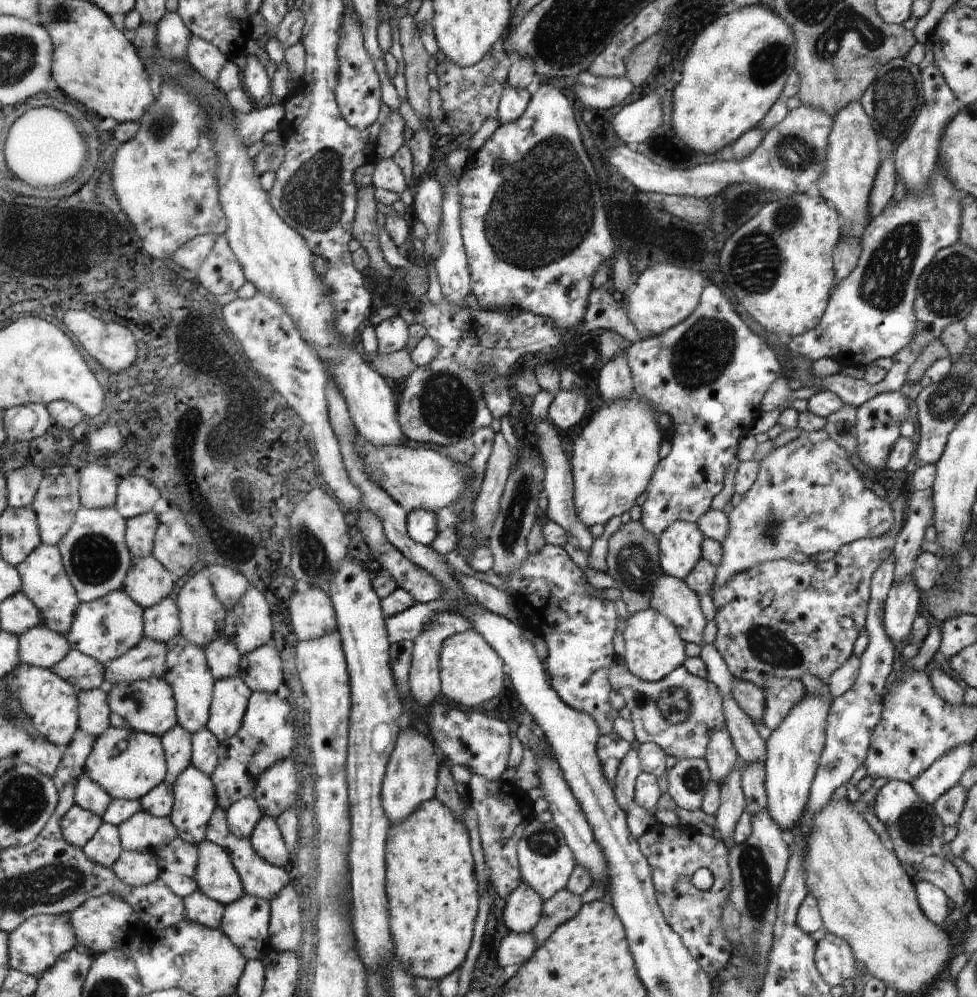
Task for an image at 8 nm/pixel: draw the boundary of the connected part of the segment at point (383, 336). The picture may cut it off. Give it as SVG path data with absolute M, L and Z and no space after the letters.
M396 314L374 326L374 332L378 342L378 354L386 355L407 346L410 326Z

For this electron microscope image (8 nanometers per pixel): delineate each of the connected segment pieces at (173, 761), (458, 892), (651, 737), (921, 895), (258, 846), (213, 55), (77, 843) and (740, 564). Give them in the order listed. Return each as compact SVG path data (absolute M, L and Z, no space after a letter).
M176 725L163 734L163 749L167 751L168 776L174 782L191 766L192 737L183 726Z
M437 798L423 802L420 810L404 821L391 823L392 838L388 839L387 901L390 910L391 935L394 939L395 958L413 978L422 977L441 981L460 967L472 942L476 910L478 910L478 884L474 878L474 860L470 838L462 822Z
M622 657L612 666L612 686L622 694L632 715L635 741L654 743L676 760L706 758L712 736L727 730L728 720L722 709L722 695L711 679L688 673L679 666L662 681L648 682L627 669Z
M920 881L914 886L920 910L928 920L941 927L946 922L946 917L952 916L946 893L928 881Z
M263 817L249 838L252 848L269 863L284 868L288 862L287 843L275 819Z
M192 35L187 48L187 61L198 75L205 77L208 83L216 83L220 69L226 64L222 54L212 43Z
M74 804L64 813L60 826L63 837L72 846L82 849L95 836L103 823L103 819L92 811L84 810L83 807Z
M824 429L811 432L802 430L798 438L784 446L775 447L758 463L759 471L755 483L727 516L730 530L720 543L723 557L716 567L714 587L722 586L736 573L761 562L787 559L795 552L808 556L827 550L838 552L839 548L855 540L882 536L894 525L891 504L886 498L877 496L872 489L866 488L864 477L854 466L850 456Z

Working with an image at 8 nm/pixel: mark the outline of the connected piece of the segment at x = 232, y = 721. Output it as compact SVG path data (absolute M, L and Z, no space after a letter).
M239 676L215 680L206 728L217 736L220 744L240 730L249 696L250 687Z

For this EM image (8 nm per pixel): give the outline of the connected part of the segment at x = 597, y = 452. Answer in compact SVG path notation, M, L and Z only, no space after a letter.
M634 392L632 397L622 397L600 407L584 426L574 446L568 451L574 485L576 516L587 526L605 525L612 516L622 516L636 504L636 498L644 492L644 486L651 482L652 472L659 464L660 426L654 418L654 409L649 402L641 401Z

